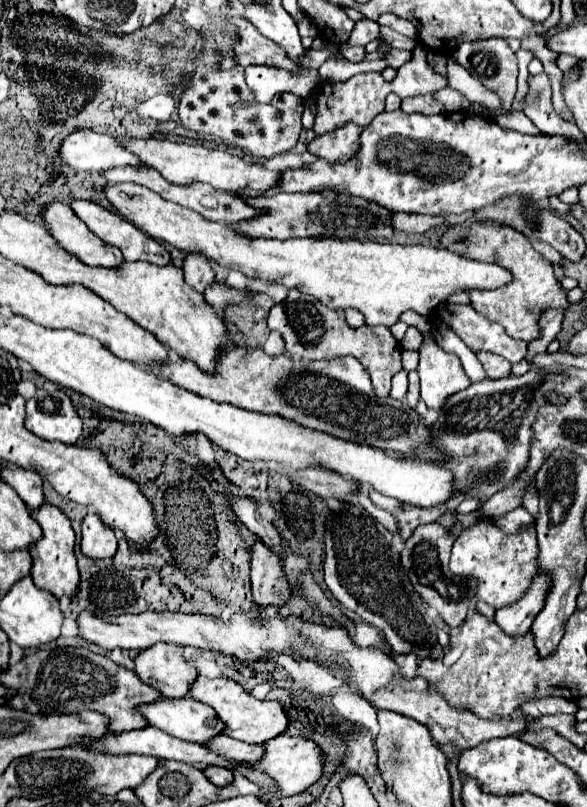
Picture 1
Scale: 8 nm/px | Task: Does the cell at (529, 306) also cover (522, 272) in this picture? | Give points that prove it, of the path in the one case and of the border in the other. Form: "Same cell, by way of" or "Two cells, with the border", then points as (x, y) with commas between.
Same cell, by way of (539, 288)

